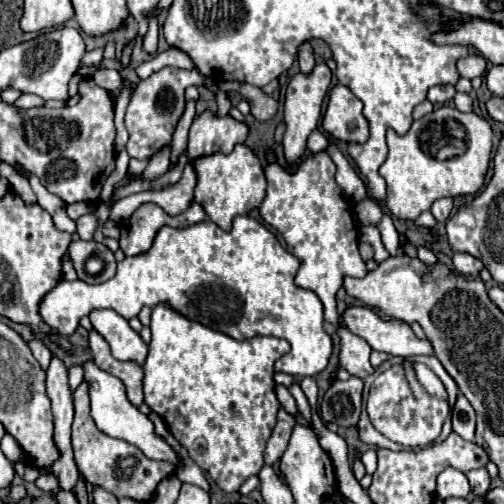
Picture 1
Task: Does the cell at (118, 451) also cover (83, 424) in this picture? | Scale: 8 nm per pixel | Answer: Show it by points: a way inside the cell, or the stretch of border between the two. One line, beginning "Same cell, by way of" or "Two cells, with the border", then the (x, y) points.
Same cell, by way of (102, 438)

